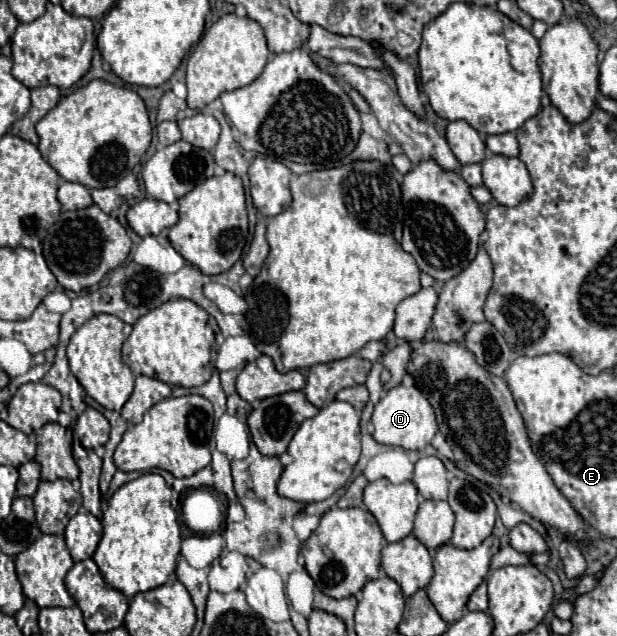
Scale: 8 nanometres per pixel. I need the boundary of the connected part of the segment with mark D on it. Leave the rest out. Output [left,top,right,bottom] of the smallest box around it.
[372,384,438,450]

